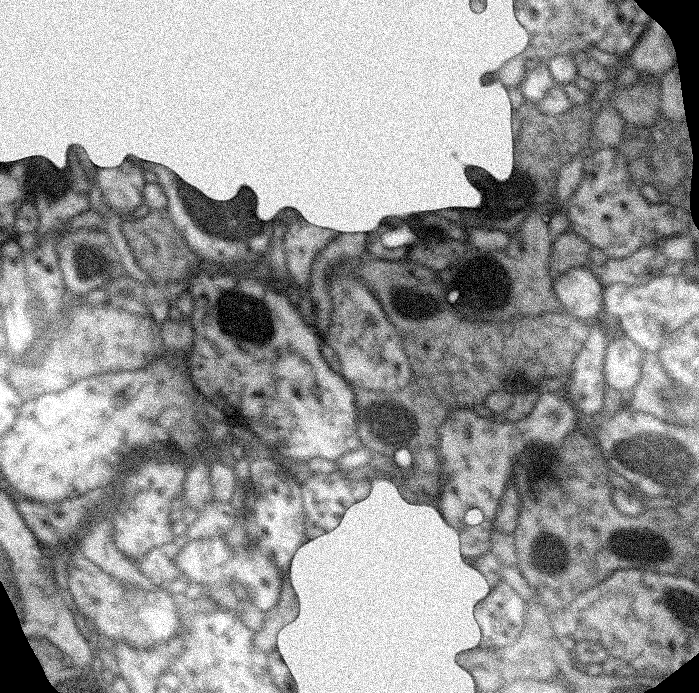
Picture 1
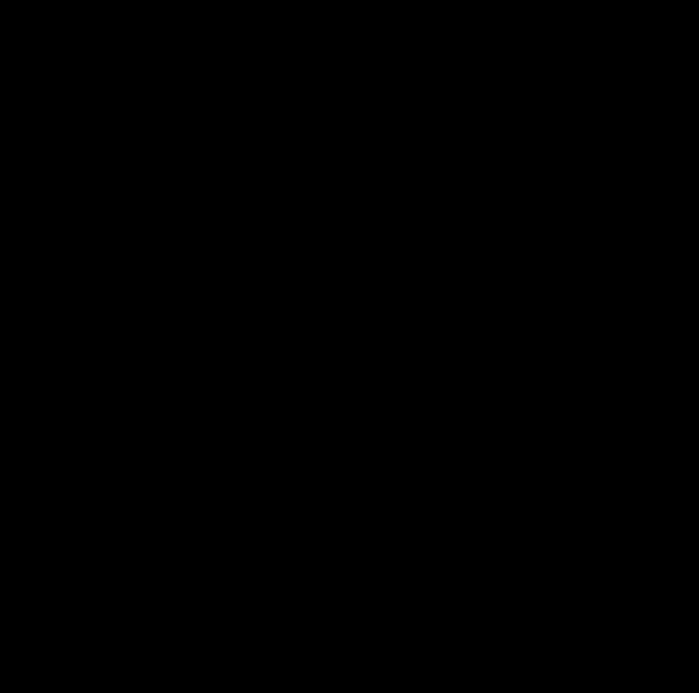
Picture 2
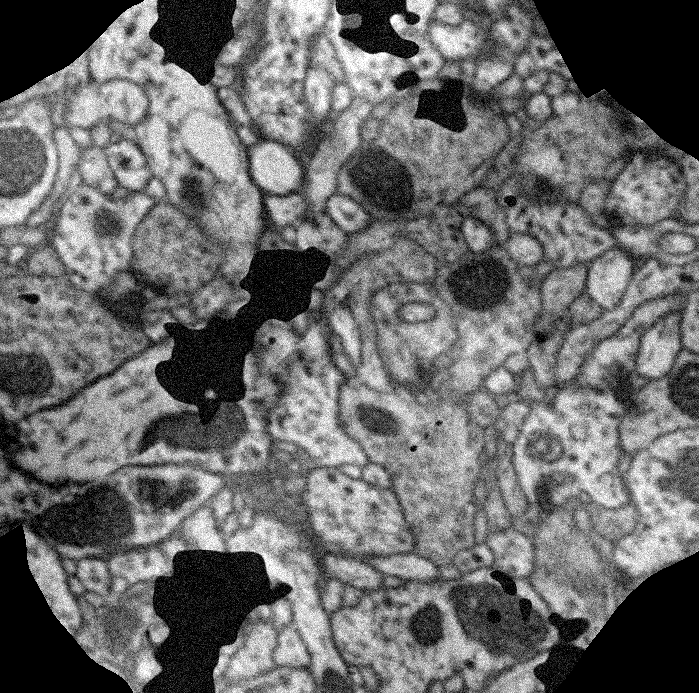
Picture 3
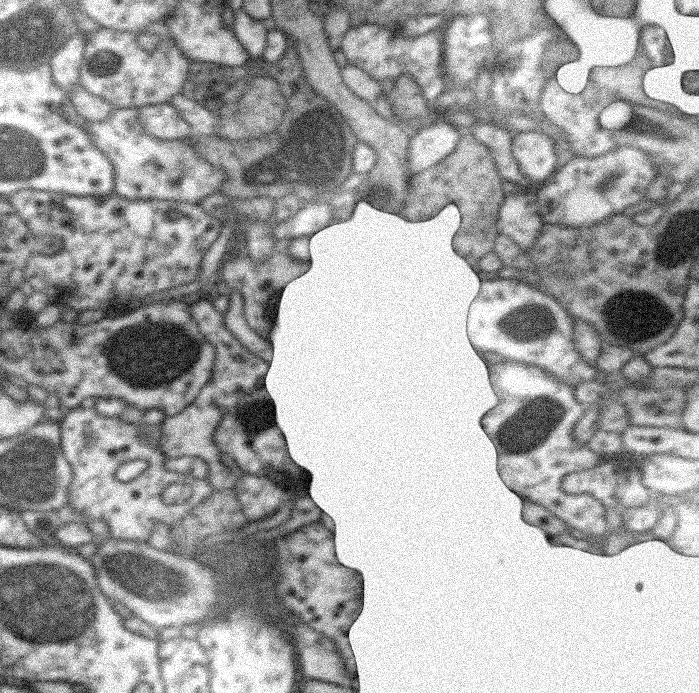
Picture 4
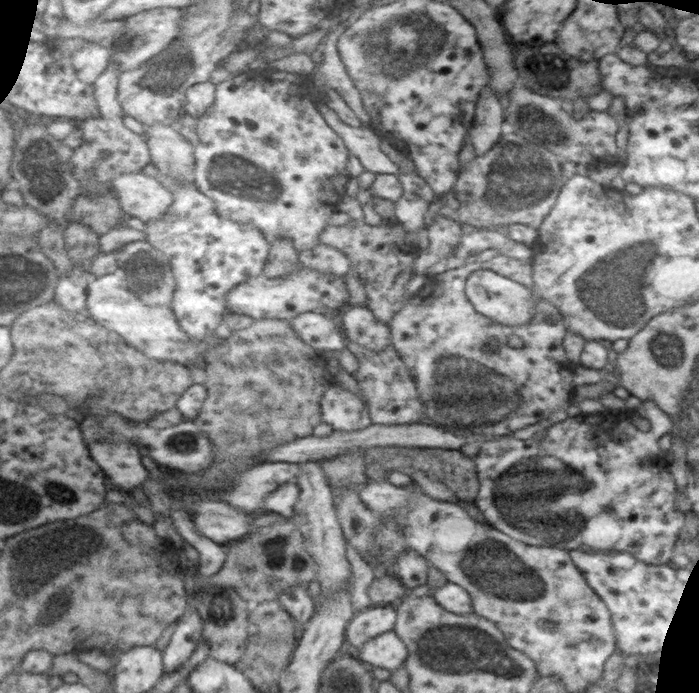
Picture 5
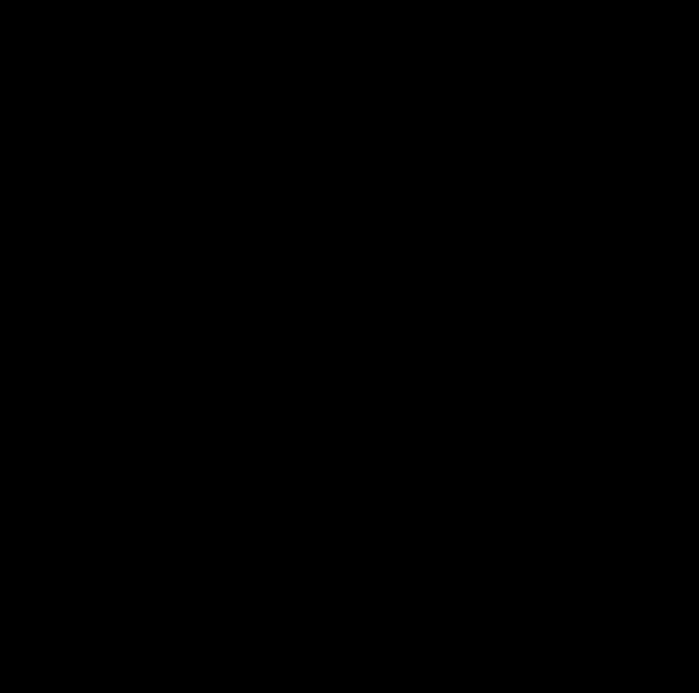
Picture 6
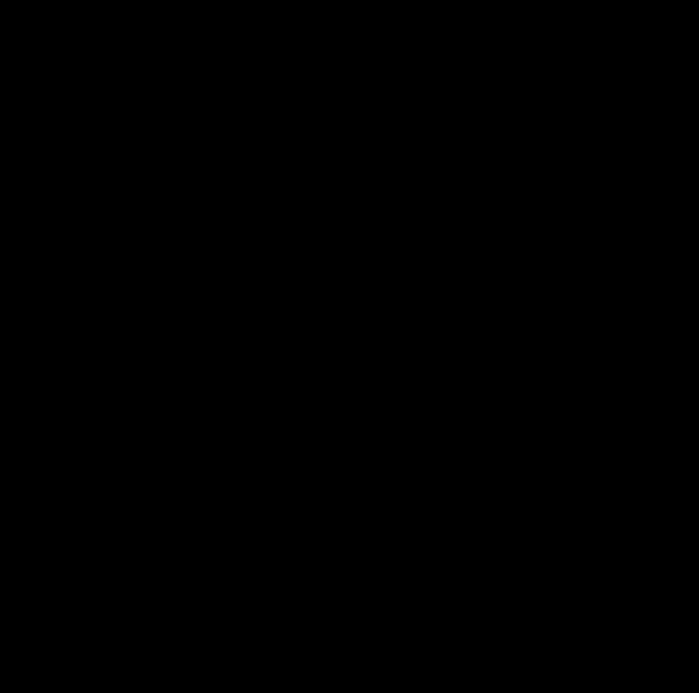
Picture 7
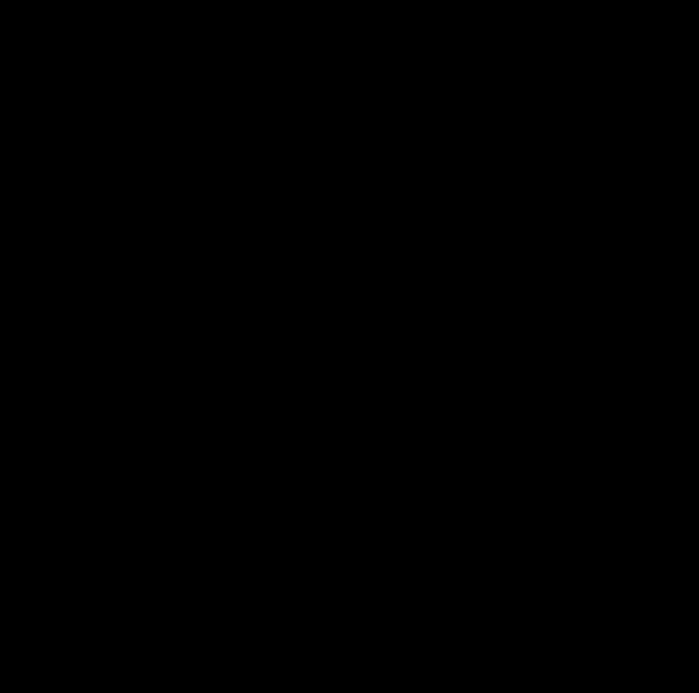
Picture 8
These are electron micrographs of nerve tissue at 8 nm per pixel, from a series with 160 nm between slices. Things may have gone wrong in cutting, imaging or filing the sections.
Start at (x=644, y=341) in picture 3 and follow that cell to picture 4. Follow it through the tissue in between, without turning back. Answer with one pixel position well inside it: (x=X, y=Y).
(x=535, y=153)

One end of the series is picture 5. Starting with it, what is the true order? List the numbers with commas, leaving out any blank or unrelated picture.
5, 4, 1, 3

